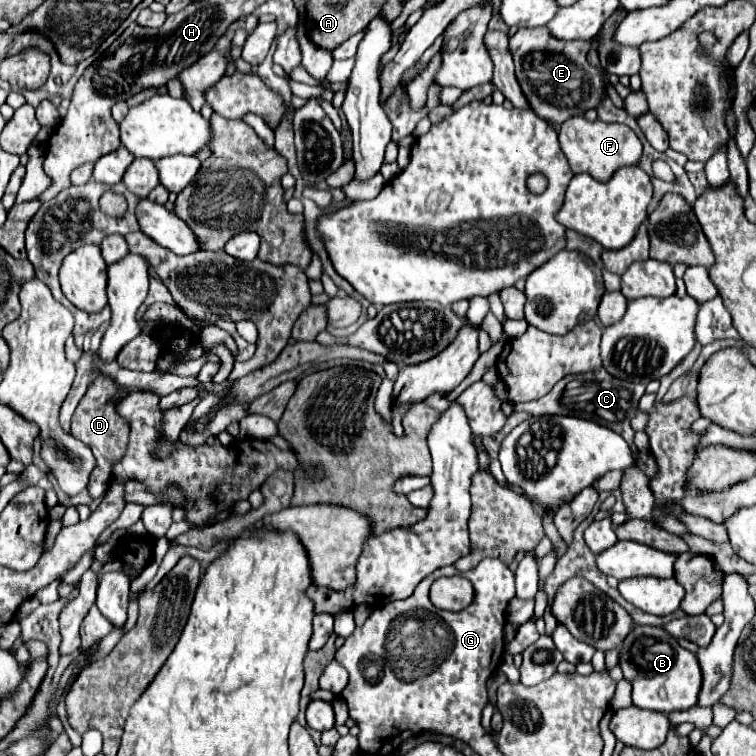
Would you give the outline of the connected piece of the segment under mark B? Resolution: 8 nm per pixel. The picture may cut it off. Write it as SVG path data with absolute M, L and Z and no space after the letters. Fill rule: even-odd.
M636 626L620 646L620 666L622 666L624 678L632 682L632 702L638 708L670 714L674 710L688 710L698 702L698 692L702 688L700 664L692 652L678 646L676 638L666 634L660 626Z

